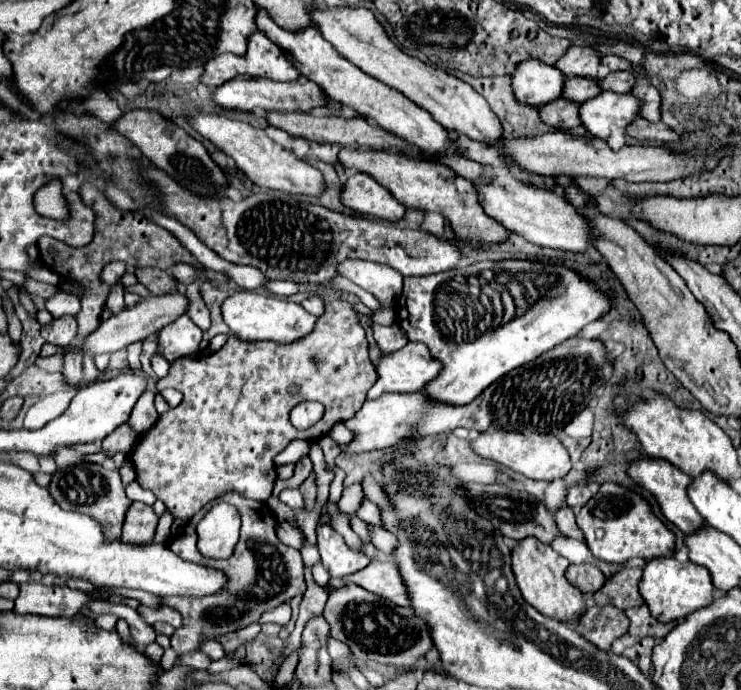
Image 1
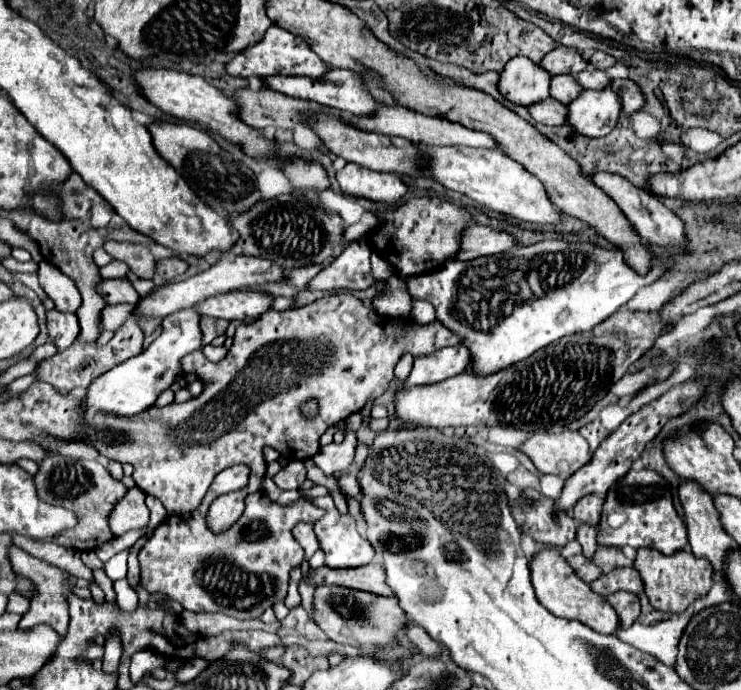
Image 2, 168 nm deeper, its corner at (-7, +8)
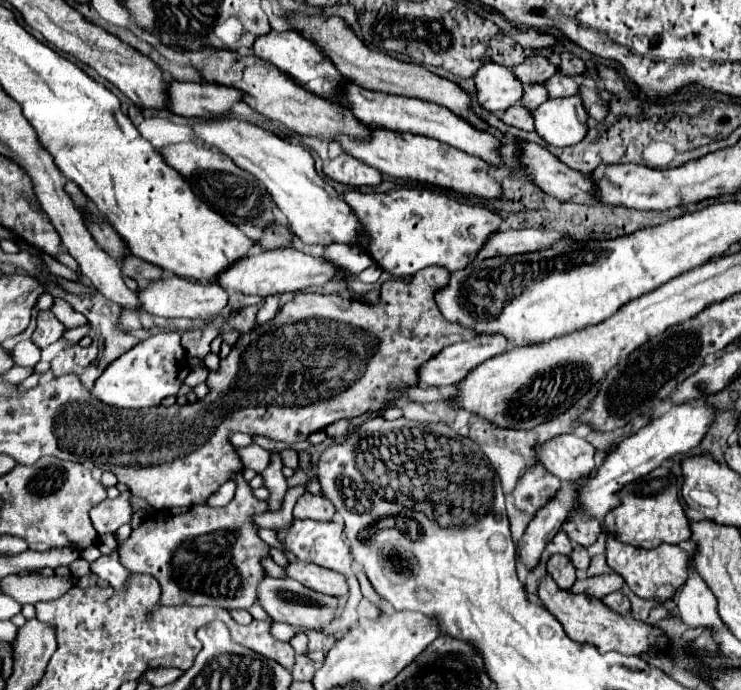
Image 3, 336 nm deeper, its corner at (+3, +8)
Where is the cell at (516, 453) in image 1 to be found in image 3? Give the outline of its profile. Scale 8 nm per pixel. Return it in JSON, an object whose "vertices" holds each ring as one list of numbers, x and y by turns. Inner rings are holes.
{"vertices":[[558,434,534,448,536,462,562,482,574,482,596,468,596,450,574,434]]}

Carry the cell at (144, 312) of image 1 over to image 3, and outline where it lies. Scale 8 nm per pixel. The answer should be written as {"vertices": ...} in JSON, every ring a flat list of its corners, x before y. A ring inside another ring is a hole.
{"vertices":[[270,250,260,254,248,254,232,264,232,268,218,274,216,284,224,290,236,290,242,294,254,296,270,296,270,294,286,294,286,292,306,292,316,286,324,286,332,280,332,272,336,266,324,262,318,256,308,256,298,250]]}

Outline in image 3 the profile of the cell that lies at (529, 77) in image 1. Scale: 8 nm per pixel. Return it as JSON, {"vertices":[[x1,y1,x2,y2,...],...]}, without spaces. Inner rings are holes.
{"vertices":[[496,62,484,64,476,72,474,82,478,90,478,102,490,112,508,110,524,96,524,84,516,78,516,74]]}

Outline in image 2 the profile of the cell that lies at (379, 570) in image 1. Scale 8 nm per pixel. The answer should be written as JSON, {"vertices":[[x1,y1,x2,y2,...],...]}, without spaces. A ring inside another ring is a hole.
{"vertices":[[366,564,358,568,316,568,310,570,308,576,312,578,314,584,328,584,328,586,346,586,354,590,364,590,372,592,378,596,392,596,392,590,386,586,386,574,380,564]]}

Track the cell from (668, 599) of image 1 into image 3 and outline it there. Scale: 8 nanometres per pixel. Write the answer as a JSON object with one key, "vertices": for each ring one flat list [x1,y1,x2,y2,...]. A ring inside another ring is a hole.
{"vertices":[[606,536,606,556,608,564,614,572,618,572,630,590,644,600,655,600,660,603,671,599,678,588,688,580,690,570,690,554,680,546,660,544,654,550,638,550,634,546,622,544,610,536]]}

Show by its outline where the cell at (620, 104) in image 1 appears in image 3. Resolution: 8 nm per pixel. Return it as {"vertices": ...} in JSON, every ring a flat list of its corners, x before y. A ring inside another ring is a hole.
{"vertices":[[580,96,550,98,532,112,536,132,552,146,564,148,584,140,588,132,588,110]]}

